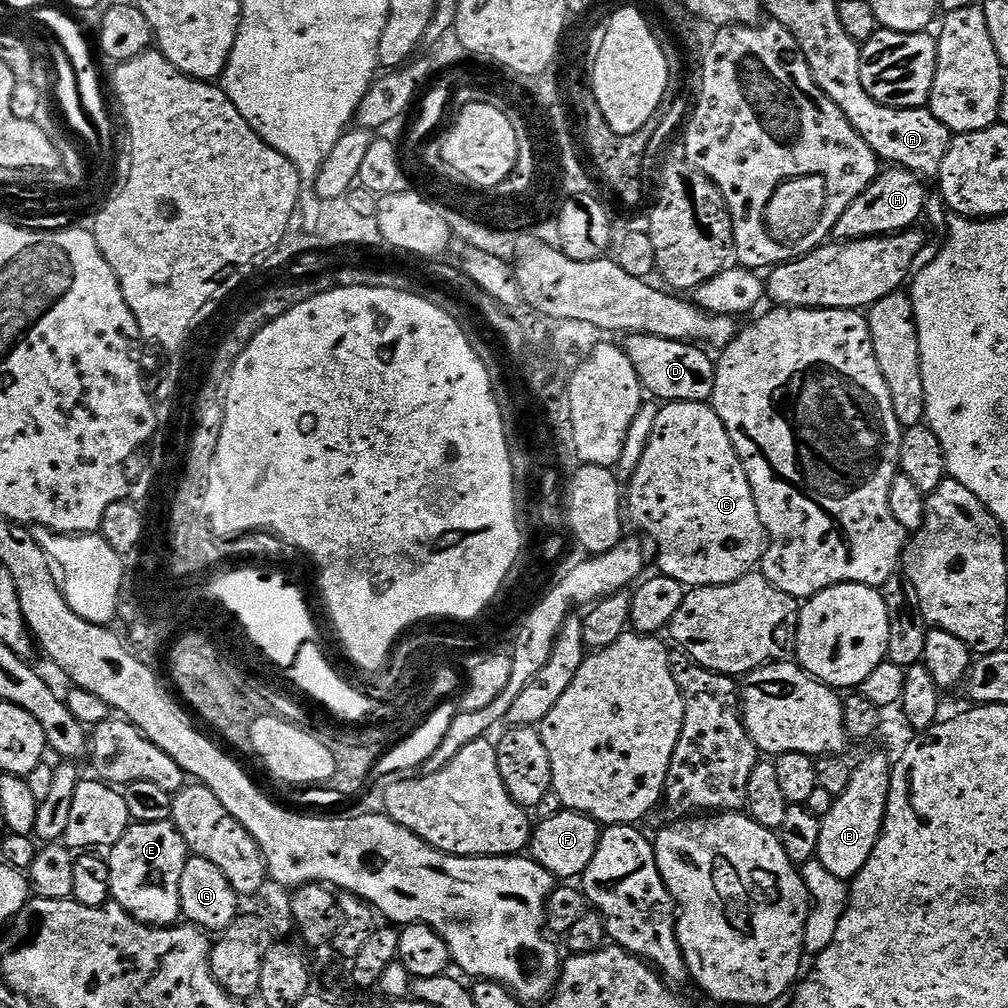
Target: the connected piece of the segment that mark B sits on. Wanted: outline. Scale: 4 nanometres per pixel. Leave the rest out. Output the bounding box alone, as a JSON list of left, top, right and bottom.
[816,752,893,882]

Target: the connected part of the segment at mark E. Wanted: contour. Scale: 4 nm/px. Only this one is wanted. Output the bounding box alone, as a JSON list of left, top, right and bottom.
[107,822,190,928]

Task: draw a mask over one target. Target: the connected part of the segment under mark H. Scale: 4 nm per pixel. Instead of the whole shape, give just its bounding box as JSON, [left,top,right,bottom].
[831,166,926,241]

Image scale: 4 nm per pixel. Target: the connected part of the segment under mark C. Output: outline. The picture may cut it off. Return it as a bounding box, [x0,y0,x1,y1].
[626,402,766,589]

